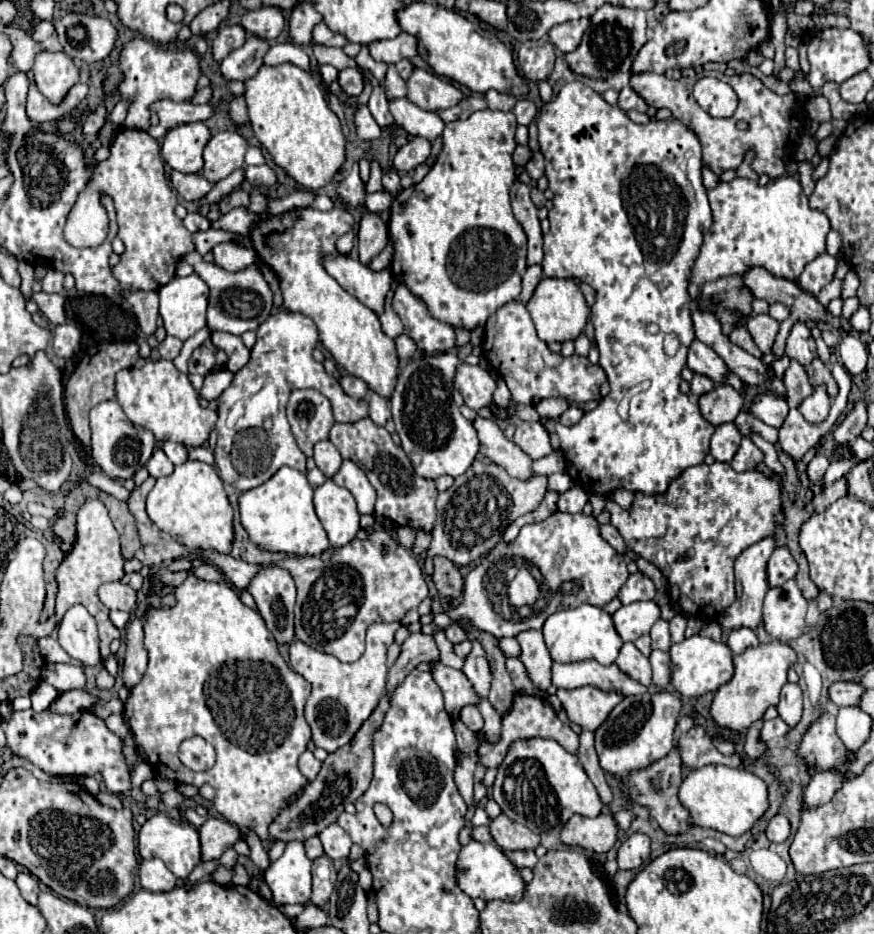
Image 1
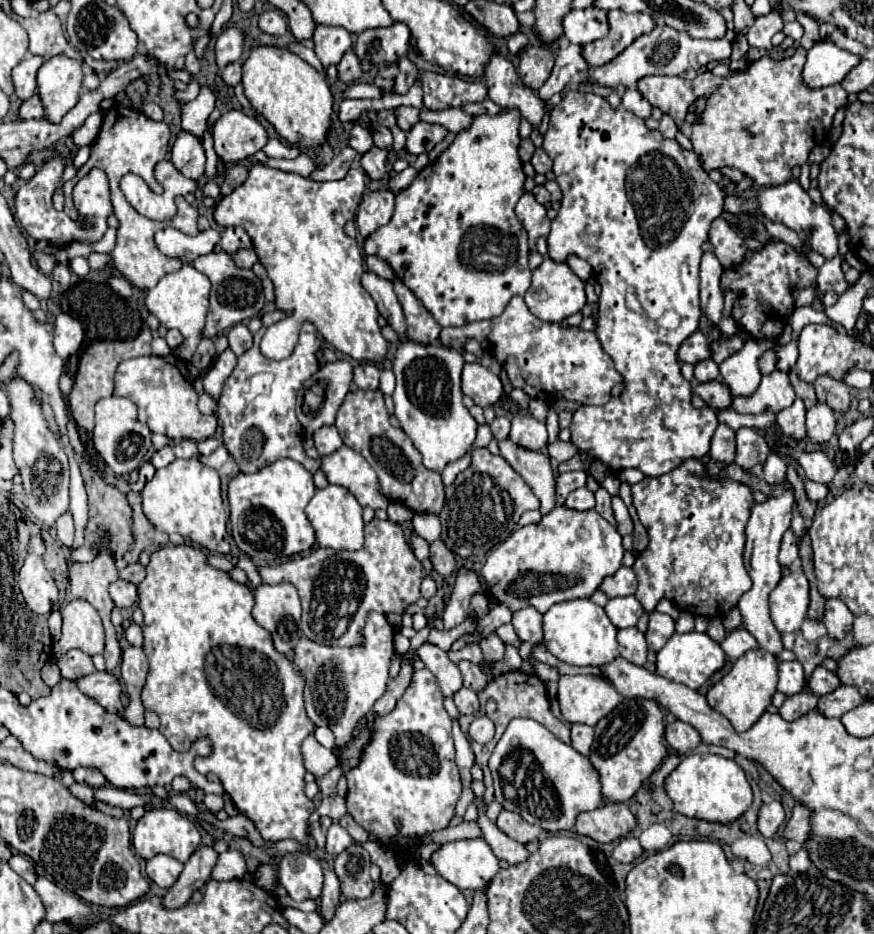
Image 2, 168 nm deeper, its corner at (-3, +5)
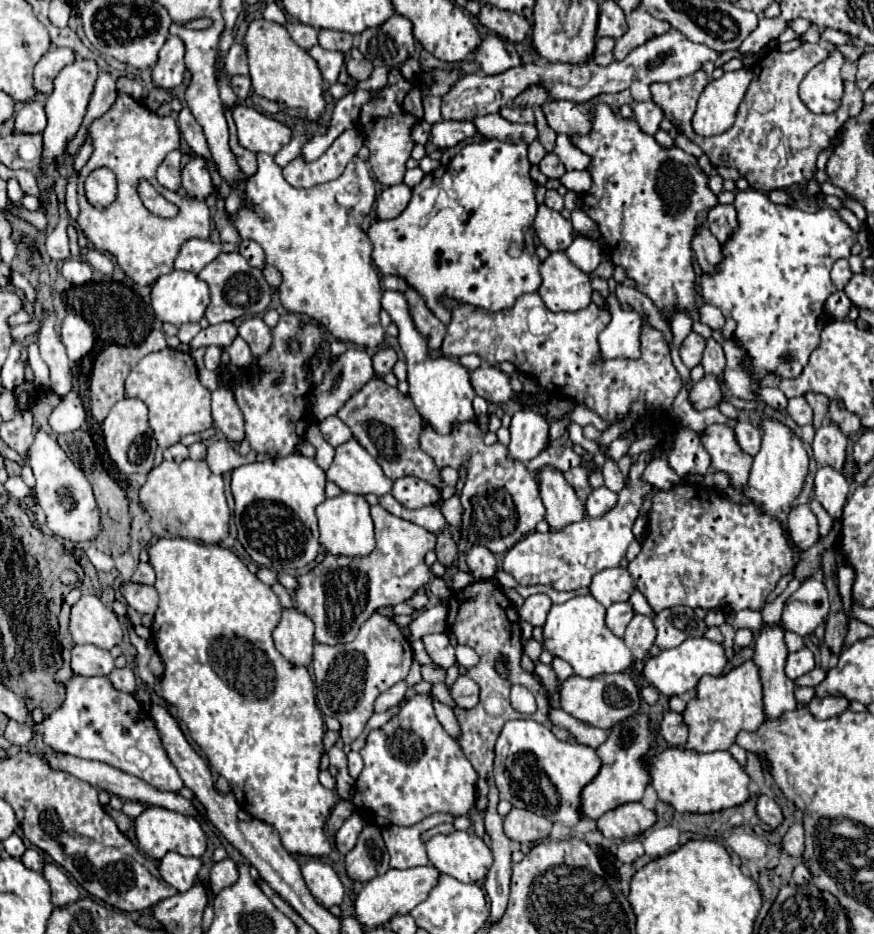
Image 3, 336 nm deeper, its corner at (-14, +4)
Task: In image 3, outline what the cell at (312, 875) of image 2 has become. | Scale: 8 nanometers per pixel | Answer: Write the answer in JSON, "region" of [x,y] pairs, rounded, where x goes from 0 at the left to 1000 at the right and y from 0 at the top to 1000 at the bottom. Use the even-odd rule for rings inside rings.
{"region":[[[352,922],[346,926],[348,943],[357,956],[357,960],[371,969],[373,973],[380,969],[389,969],[394,960],[394,948],[387,941],[384,933],[368,922]]]}

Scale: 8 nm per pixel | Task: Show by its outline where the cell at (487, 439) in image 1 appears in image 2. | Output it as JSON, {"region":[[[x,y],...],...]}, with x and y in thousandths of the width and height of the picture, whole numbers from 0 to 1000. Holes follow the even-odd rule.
{"region":[[[585,471],[571,473],[573,488],[598,510],[598,514],[610,522],[612,531],[617,533],[619,550],[628,550],[635,540],[635,520],[637,520],[637,507],[633,505],[628,497],[628,488],[621,484],[601,482]]]}

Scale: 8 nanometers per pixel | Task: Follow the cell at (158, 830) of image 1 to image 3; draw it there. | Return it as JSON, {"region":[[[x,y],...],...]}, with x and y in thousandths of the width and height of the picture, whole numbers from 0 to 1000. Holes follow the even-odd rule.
{"region":[[[167,864],[167,868],[153,877],[153,888],[156,888],[156,898],[160,909],[174,918],[174,920],[185,920],[192,911],[201,911],[213,918],[231,918],[236,911],[236,894],[229,885],[229,881],[220,873],[208,873],[195,866],[185,864]]]}

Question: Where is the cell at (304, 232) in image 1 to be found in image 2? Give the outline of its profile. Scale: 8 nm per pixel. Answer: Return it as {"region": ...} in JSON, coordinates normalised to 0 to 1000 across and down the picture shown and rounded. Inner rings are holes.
{"region":[[[289,173],[283,193],[248,216],[244,233],[255,244],[276,242],[287,253],[294,276],[315,306],[315,328],[324,334],[333,334],[331,340],[338,347],[354,343],[383,375],[408,388],[434,388],[443,379],[443,364],[431,347],[431,328],[424,315],[413,306],[415,274],[411,263],[392,248],[395,238],[406,233],[406,225],[418,206],[418,194],[416,184],[404,180],[399,180],[392,193],[358,195],[342,186],[312,182],[303,176]]]}

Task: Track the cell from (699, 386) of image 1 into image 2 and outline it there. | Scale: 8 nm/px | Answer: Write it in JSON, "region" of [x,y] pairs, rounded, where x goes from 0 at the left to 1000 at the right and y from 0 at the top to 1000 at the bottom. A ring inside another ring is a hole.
{"region":[[[814,383],[795,390],[795,407],[797,409],[811,409],[811,407],[820,407],[820,405],[823,405],[823,394]]]}

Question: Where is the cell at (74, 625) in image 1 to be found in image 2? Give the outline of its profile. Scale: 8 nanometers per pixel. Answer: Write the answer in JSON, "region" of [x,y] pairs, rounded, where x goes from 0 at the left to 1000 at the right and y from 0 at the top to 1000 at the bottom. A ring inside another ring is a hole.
{"region":[[[81,642],[70,651],[72,681],[63,690],[68,700],[90,694],[102,702],[116,700],[120,692],[120,677],[111,653],[100,642]]]}

